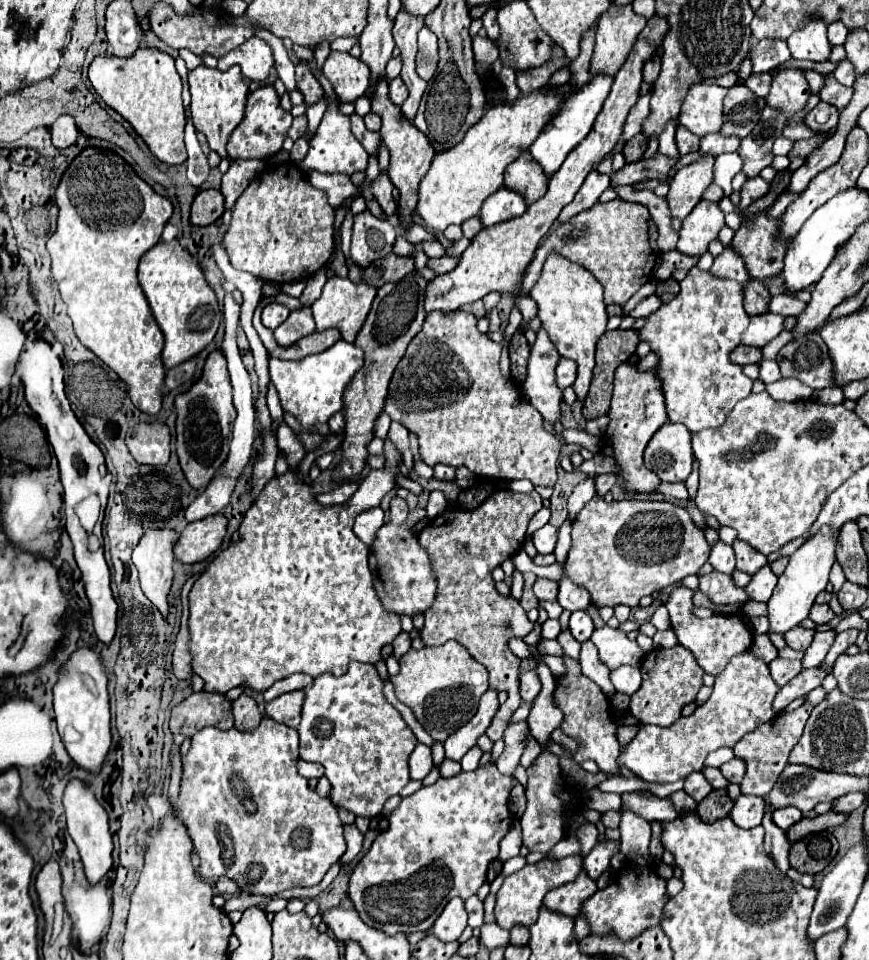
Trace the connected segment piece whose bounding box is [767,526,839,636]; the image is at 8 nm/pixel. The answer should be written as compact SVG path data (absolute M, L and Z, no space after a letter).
M823 526L813 538L809 538L801 548L795 550L795 554L789 558L789 564L785 572L779 576L779 582L773 590L773 596L767 602L769 610L769 632L767 634L779 634L785 636L791 628L799 626L803 620L809 618L809 610L815 602L815 596L825 590L829 582L829 570L831 564L835 562L835 540L837 540L837 530L833 532L831 528Z

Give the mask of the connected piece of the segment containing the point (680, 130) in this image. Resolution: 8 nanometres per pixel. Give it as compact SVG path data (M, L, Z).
M681 124L677 126L677 148L679 148L681 156L687 152L693 152L693 150L699 150L699 138L693 132L685 130L685 126L681 126Z

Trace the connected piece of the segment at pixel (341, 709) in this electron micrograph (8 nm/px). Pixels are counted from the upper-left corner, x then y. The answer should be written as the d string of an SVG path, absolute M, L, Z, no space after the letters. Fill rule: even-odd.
M351 662L349 670L343 676L321 674L315 678L313 686L305 690L303 702L303 720L299 724L301 738L301 758L307 762L321 762L325 766L325 776L331 782L331 800L333 804L343 806L355 816L373 818L377 816L385 802L401 792L401 788L409 782L409 756L417 746L417 738L413 730L405 724L397 708L393 708L383 696L383 680L379 678L373 664Z

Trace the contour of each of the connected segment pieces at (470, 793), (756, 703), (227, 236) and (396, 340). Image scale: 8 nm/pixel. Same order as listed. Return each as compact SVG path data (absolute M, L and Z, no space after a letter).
M487 762L473 772L439 778L435 784L421 786L415 794L403 798L389 816L389 830L375 838L369 852L359 860L351 874L349 898L353 900L361 920L371 928L383 930L387 936L395 936L399 932L423 932L433 926L451 898L459 896L467 900L473 896L483 886L487 866L499 856L499 842L511 826L509 790L513 784L515 778L501 774L493 762Z
M751 652L739 654L719 676L715 676L713 694L705 704L697 706L691 716L679 718L669 728L641 726L637 736L621 748L617 766L625 766L635 776L655 784L669 784L685 779L691 772L703 770L703 762L709 752L721 746L735 746L735 742L747 732L755 730L759 724L769 722L773 718L771 702L777 690L779 686L773 682L763 660L755 658Z
M291 162L261 172L239 196L233 218L223 234L223 248L235 270L251 272L263 282L291 282L313 276L335 250L335 210L323 190L309 184L305 174Z
M409 274L397 284L385 284L377 290L375 302L371 306L371 312L361 328L361 332L355 338L355 346L359 346L365 352L365 362L361 370L353 376L353 382L345 388L343 394L343 416L345 416L345 438L341 444L341 462L333 470L333 480L349 480L353 476L361 476L363 468L367 466L367 446L375 438L375 420L379 418L387 388L393 376L395 366L405 354L407 344L413 340L413 336L421 330L425 320L423 310L423 292L425 292L427 280L415 274Z

